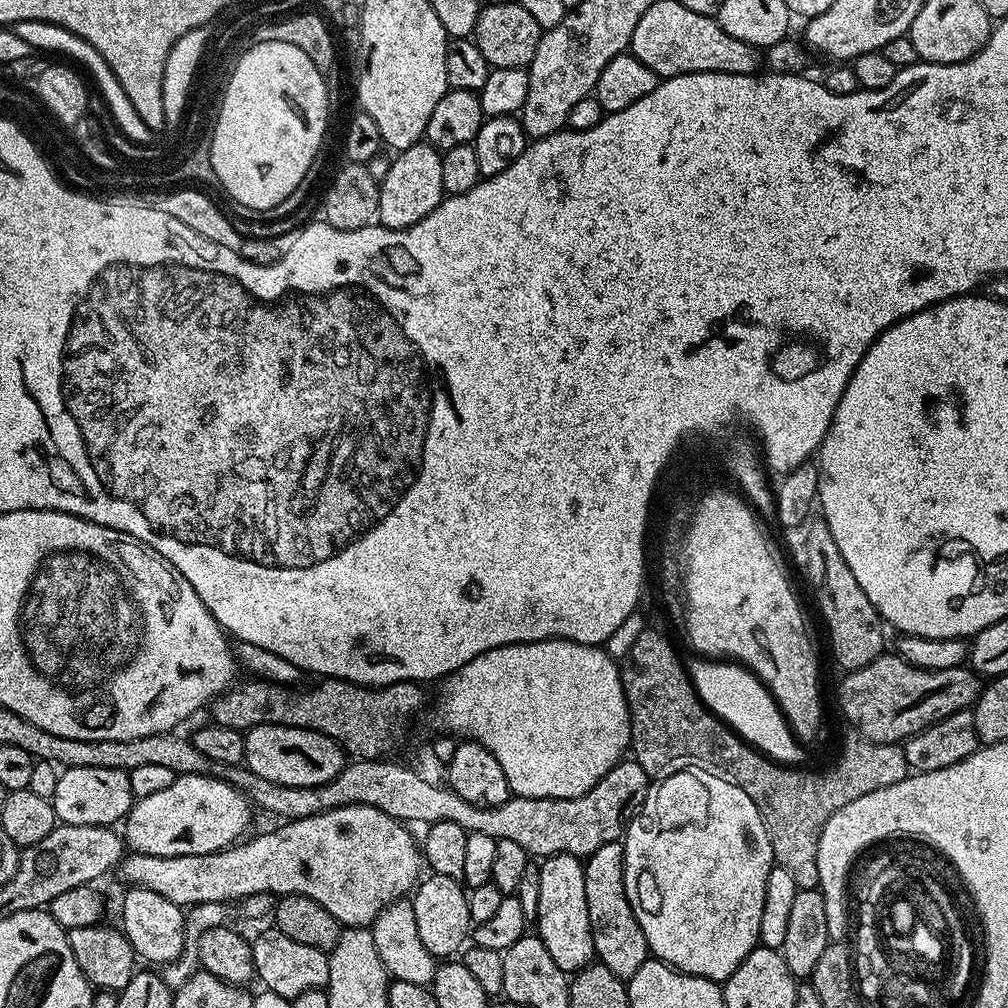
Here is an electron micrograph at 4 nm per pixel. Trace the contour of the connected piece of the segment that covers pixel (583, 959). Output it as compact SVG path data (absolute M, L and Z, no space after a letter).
M560 852L540 864L534 928L546 950L550 950L550 958L554 958L554 963L564 972L575 974L593 963L596 951L590 930L590 910L586 910L586 882L581 857Z

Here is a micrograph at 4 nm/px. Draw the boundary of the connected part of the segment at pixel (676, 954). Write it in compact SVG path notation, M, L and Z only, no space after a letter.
M689 770L675 772L666 779L653 783L648 790L648 797L640 811L628 821L622 837L624 846L624 885L626 894L630 894L630 906L634 906L634 918L638 918L638 926L642 926L642 934L646 934L649 953L655 959L663 960L679 972L689 972L692 976L701 976L707 980L723 982L742 966L742 962L760 944L760 923L762 922L762 902L766 902L766 878L770 878L770 870L774 867L772 847L766 826L760 817L755 802L738 786L726 782L709 772Z

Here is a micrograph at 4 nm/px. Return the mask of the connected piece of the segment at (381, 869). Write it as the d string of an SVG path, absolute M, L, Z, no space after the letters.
M351 804L310 818L290 820L279 825L273 832L264 832L253 840L245 839L231 848L210 854L182 854L181 856L155 856L129 851L120 859L114 869L114 876L124 886L154 890L162 898L181 906L191 906L202 902L228 904L245 900L250 894L268 892L274 898L281 896L305 896L314 898L344 928L363 928L371 926L378 914L394 900L403 900L415 889L421 879L422 848L407 832L401 821L390 814L382 814L374 806Z

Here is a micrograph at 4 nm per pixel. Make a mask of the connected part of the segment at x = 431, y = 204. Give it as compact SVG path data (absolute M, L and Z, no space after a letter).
M421 142L401 148L391 157L384 181L380 182L378 220L386 228L409 228L430 214L445 199L442 186L442 152L433 144Z

